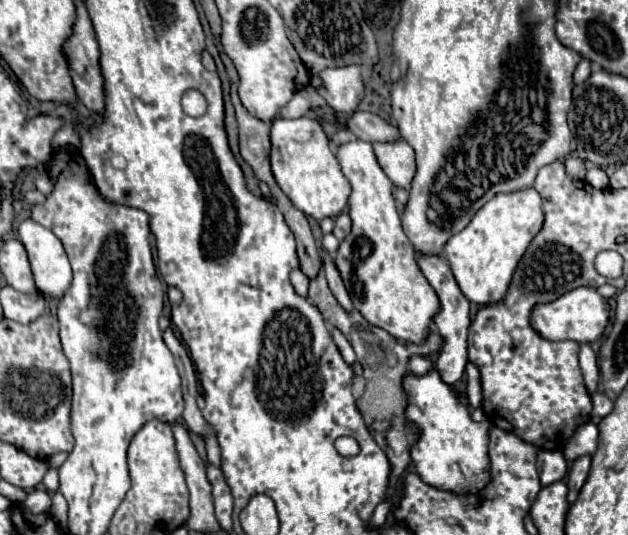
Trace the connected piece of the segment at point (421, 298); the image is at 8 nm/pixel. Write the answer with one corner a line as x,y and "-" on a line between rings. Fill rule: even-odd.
349,141
349,143
345,143
345,145
341,145
337,149
337,159
339,159
339,165
343,169
343,175
349,179
351,189
353,189
351,195
349,195
349,215
353,219
353,229
341,241
341,247
337,251
335,263
339,267
339,273
341,273
343,281
345,281
345,287
347,287
347,293
349,293
351,301
353,301
353,307
371,325
385,329
395,339
405,341
405,343
421,345
429,337
433,317
435,317
435,313
439,313
441,305
439,305
439,297
437,297
435,289
423,277
423,273
421,273
421,269
419,269
419,265
415,261
415,249
413,249
411,241
403,233
401,217
397,213
395,199
391,197
393,183
389,181
389,177
379,167
371,143

